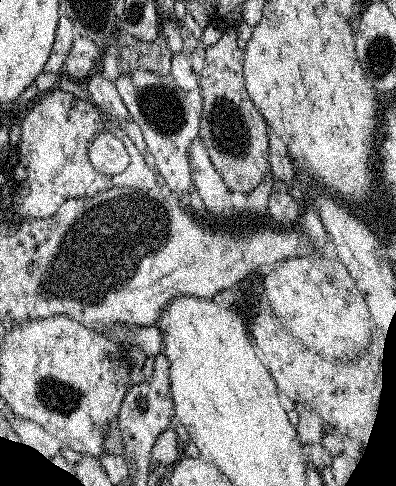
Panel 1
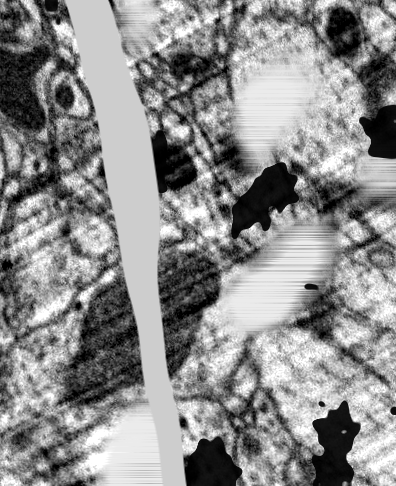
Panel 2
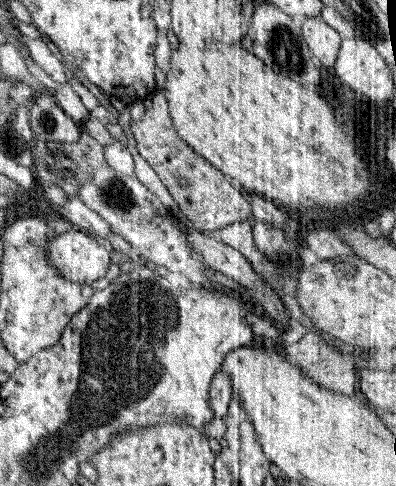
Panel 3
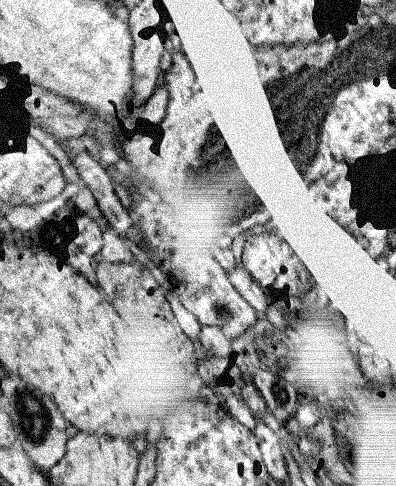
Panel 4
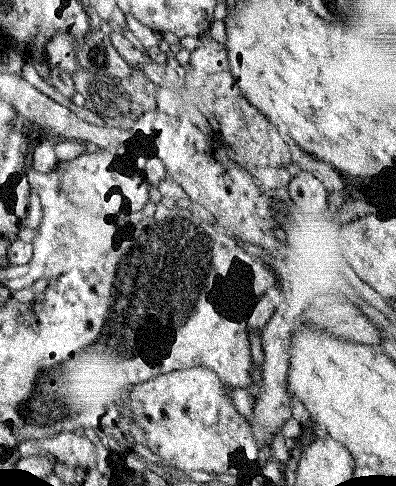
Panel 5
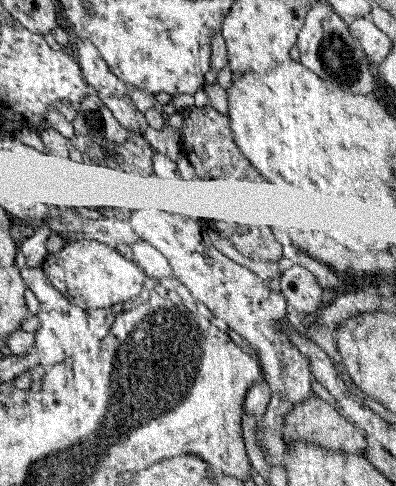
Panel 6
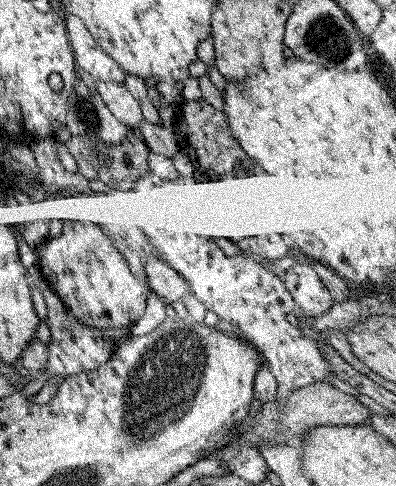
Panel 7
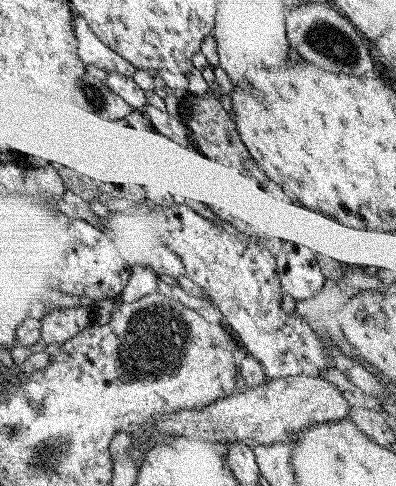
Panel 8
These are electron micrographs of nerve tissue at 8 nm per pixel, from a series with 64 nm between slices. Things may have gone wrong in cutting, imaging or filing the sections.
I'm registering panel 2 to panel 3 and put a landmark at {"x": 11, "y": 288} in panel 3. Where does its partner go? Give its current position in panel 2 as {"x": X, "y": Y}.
{"x": 19, "y": 262}

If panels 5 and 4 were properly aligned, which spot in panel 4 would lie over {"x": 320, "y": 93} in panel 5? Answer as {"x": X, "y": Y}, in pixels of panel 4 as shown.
{"x": 63, "y": 324}

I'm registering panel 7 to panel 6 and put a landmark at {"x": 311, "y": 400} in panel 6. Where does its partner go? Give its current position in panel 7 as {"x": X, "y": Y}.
{"x": 318, "y": 383}

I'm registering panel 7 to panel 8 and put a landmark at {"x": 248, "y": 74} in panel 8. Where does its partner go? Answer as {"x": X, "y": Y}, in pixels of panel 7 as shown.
{"x": 244, "y": 82}

